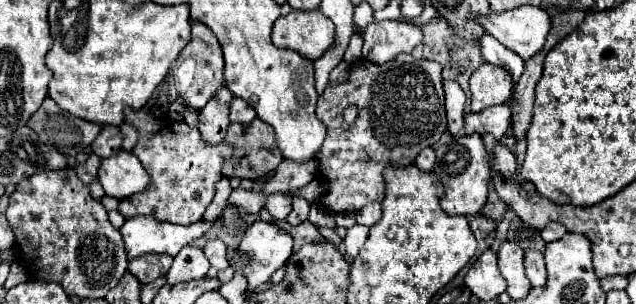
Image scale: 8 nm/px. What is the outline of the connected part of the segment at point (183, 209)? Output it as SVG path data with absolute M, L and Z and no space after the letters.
M149 108L139 112L127 110L127 122L133 124L139 132L133 154L141 160L143 168L153 178L153 184L149 190L125 198L119 204L119 212L125 218L145 214L181 226L201 220L205 208L215 196L215 182L223 176L221 164L233 154L231 146L223 142L209 146L203 142L197 128L189 128L185 122L171 122L167 116L155 118Z

